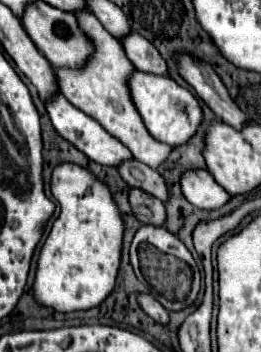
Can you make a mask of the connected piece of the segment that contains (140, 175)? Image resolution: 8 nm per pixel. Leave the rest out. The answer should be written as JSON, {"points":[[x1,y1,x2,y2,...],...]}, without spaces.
{"points":[[123,160,119,166,117,166,121,178,129,184,129,186,135,186,135,188,141,188,153,196,157,196,159,200,167,200,167,186,165,186,165,180,161,178,161,174,153,168,149,168,147,164,139,162,139,160]]}

